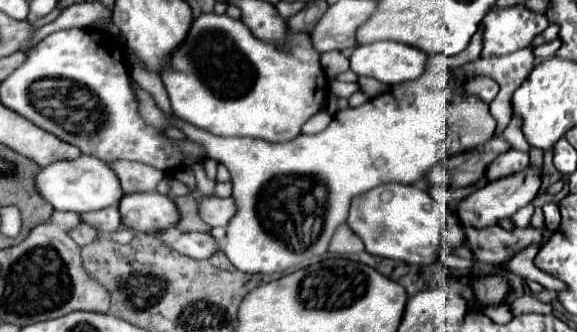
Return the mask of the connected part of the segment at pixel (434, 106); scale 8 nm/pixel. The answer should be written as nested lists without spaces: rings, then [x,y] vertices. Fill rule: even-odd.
[[[435,54],[427,60],[427,68],[417,80],[397,84],[389,92],[371,98],[359,108],[339,110],[323,132],[313,136],[301,134],[295,140],[283,144],[271,144],[255,138],[221,138],[175,116],[165,116],[155,100],[149,98],[149,94],[145,94],[145,90],[135,80],[131,82],[135,86],[133,90],[137,94],[139,106],[143,106],[139,108],[139,116],[149,126],[157,130],[175,126],[191,142],[203,146],[207,154],[203,166],[209,179],[216,180],[218,162],[225,164],[231,172],[235,214],[227,224],[227,236],[223,242],[225,256],[241,272],[273,274],[283,272],[305,258],[325,254],[335,228],[347,220],[349,202],[355,196],[361,196],[375,186],[389,182],[417,184],[445,156],[467,152],[493,138],[495,118],[489,114],[489,104],[477,96],[459,98],[459,80],[447,78],[447,82],[443,82],[445,70],[447,58],[443,54]],[[285,174],[319,176],[319,180],[327,180],[329,196],[321,234],[309,248],[299,252],[291,250],[279,238],[267,234],[255,212],[255,200],[263,184],[275,176]]]

